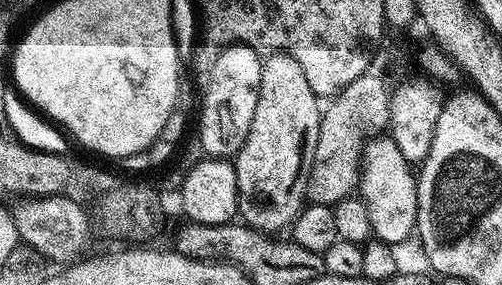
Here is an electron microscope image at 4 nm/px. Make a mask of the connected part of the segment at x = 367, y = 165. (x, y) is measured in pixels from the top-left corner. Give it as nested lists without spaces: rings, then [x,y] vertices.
[[[381,135],[369,142],[361,170],[360,197],[372,219],[372,234],[377,240],[395,247],[413,238],[418,224],[418,178],[411,162],[400,155],[400,147],[390,136]]]

